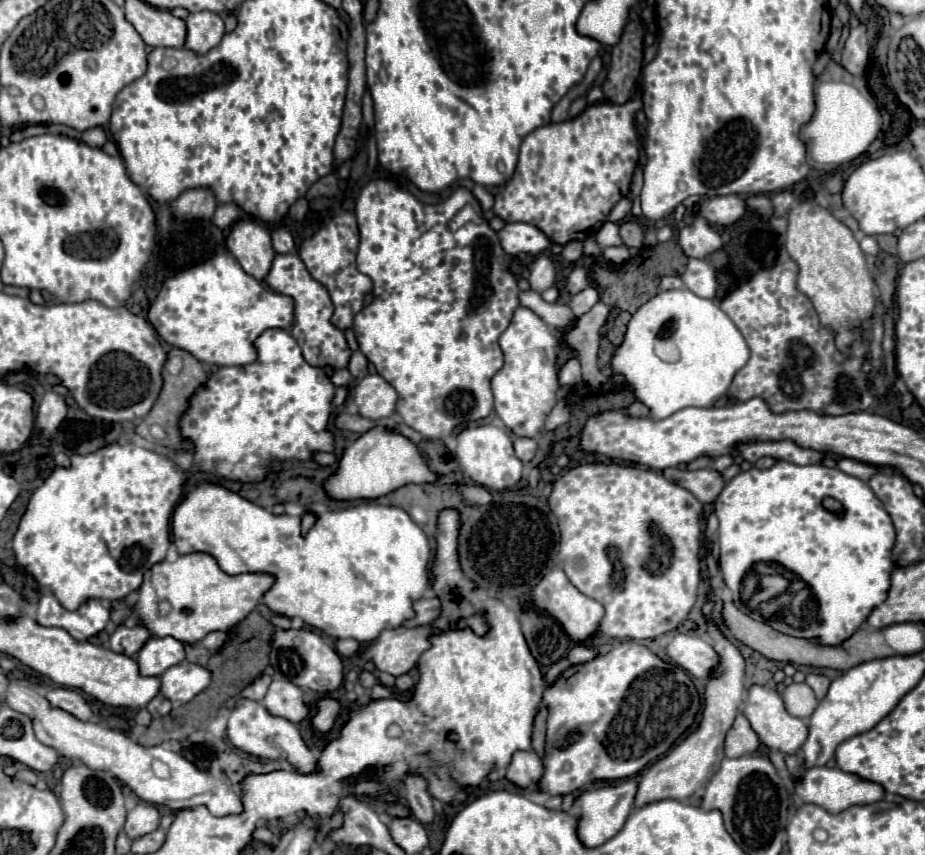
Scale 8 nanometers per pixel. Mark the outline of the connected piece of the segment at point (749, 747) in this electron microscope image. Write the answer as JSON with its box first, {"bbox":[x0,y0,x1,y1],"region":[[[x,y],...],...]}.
{"bbox":[724,715,760,757],"region":[[[738,715],[730,731],[726,733],[726,741],[724,741],[726,757],[742,757],[754,753],[758,745],[760,745],[758,735],[752,731],[748,719],[744,715]]]}

